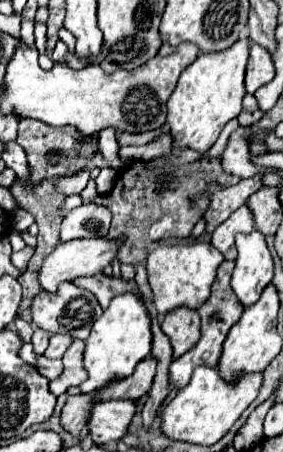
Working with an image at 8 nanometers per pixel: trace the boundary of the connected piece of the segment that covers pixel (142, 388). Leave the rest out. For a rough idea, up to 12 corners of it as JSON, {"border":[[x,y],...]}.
{"border":[[156,359],[136,365],[130,377],[112,383],[96,395],[102,399],[134,399],[150,391]]}

